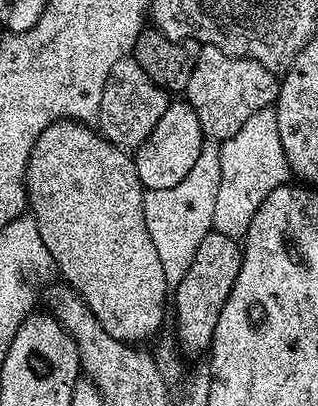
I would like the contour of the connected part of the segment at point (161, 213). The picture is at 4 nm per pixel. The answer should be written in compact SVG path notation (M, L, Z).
M204 142L196 165L177 185L169 189L143 192L145 229L149 229L149 237L153 237L153 245L157 249L157 258L161 261L168 288L174 289L181 277L189 273L189 265L193 265L193 257L197 257L201 241L205 241L205 237L213 230L211 222L217 202L217 185L221 185L219 149L218 142Z

